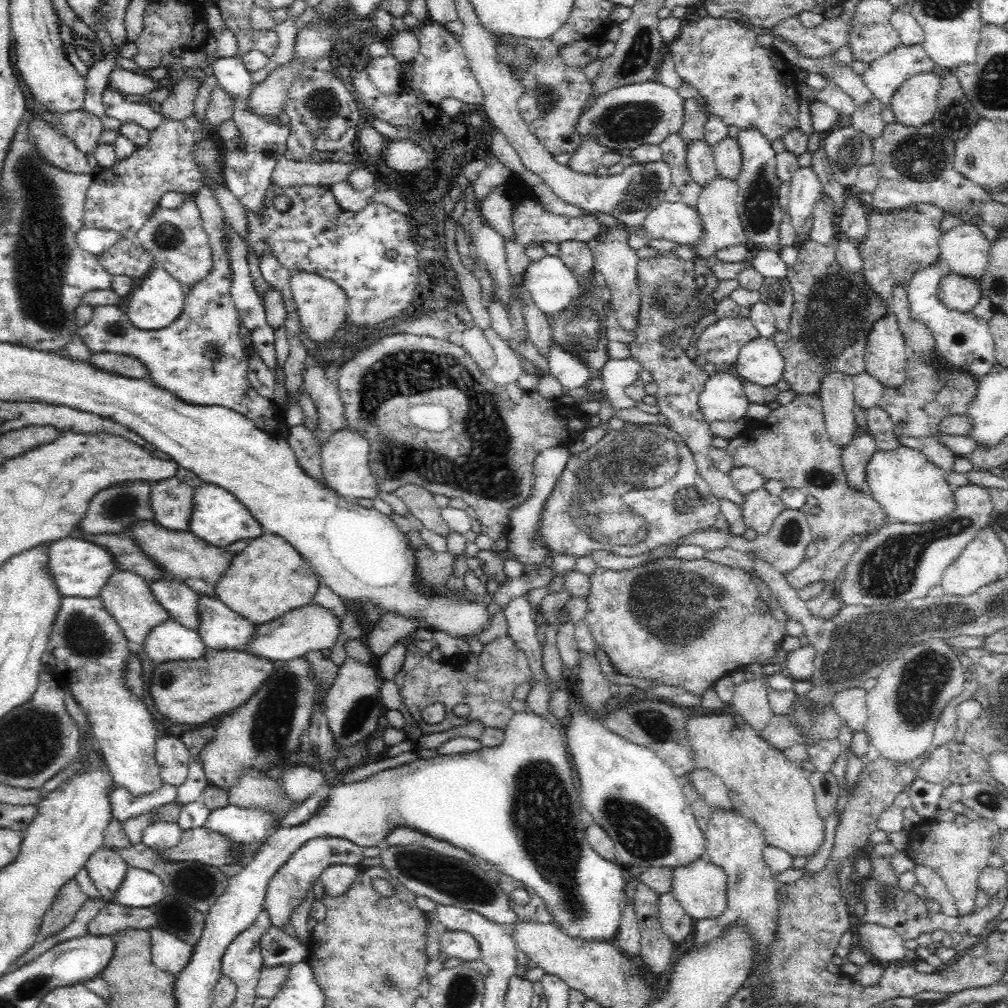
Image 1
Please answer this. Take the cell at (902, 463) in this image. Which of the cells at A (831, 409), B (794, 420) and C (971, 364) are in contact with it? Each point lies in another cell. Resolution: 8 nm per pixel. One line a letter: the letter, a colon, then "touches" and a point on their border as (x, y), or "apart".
A: apart
B: touches (880, 506)
C: apart

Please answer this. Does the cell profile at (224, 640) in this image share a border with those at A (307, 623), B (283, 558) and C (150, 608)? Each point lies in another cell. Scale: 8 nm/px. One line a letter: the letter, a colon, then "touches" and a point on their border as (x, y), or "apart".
A: touches (247, 637)
B: touches (234, 612)
C: apart

